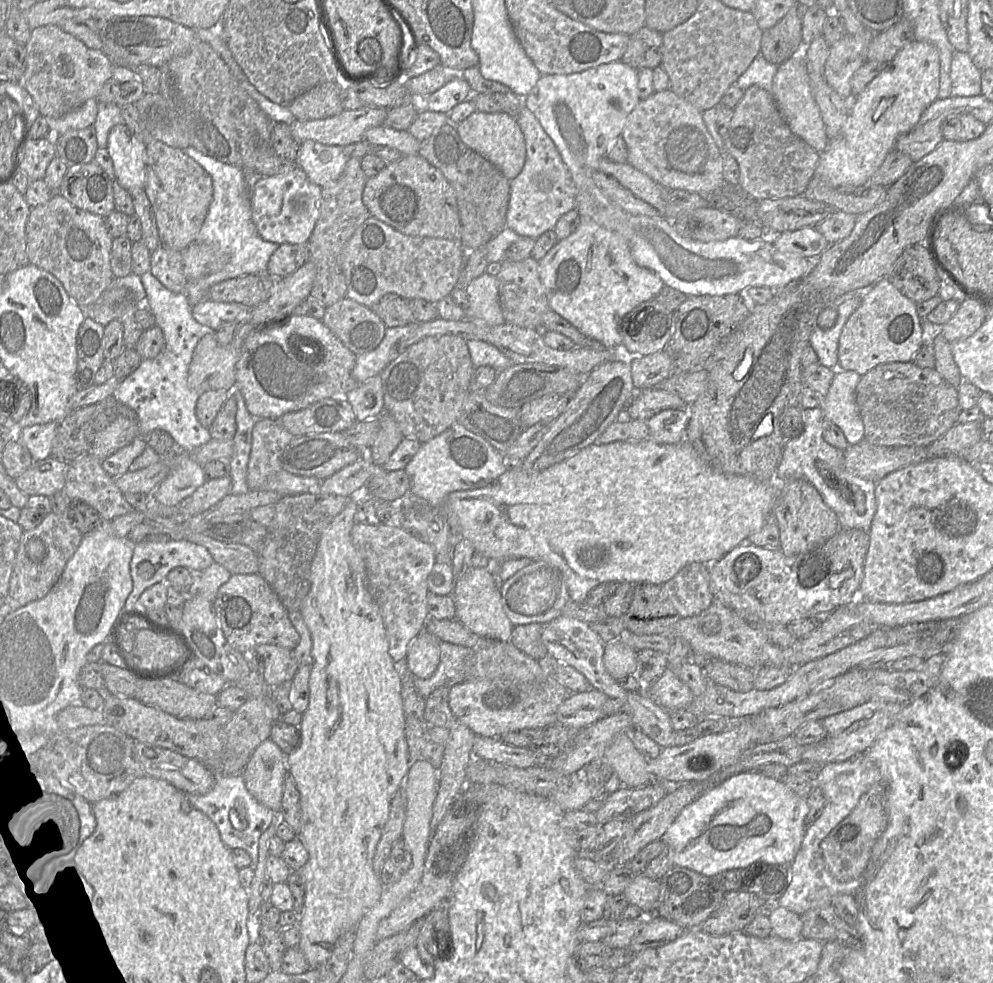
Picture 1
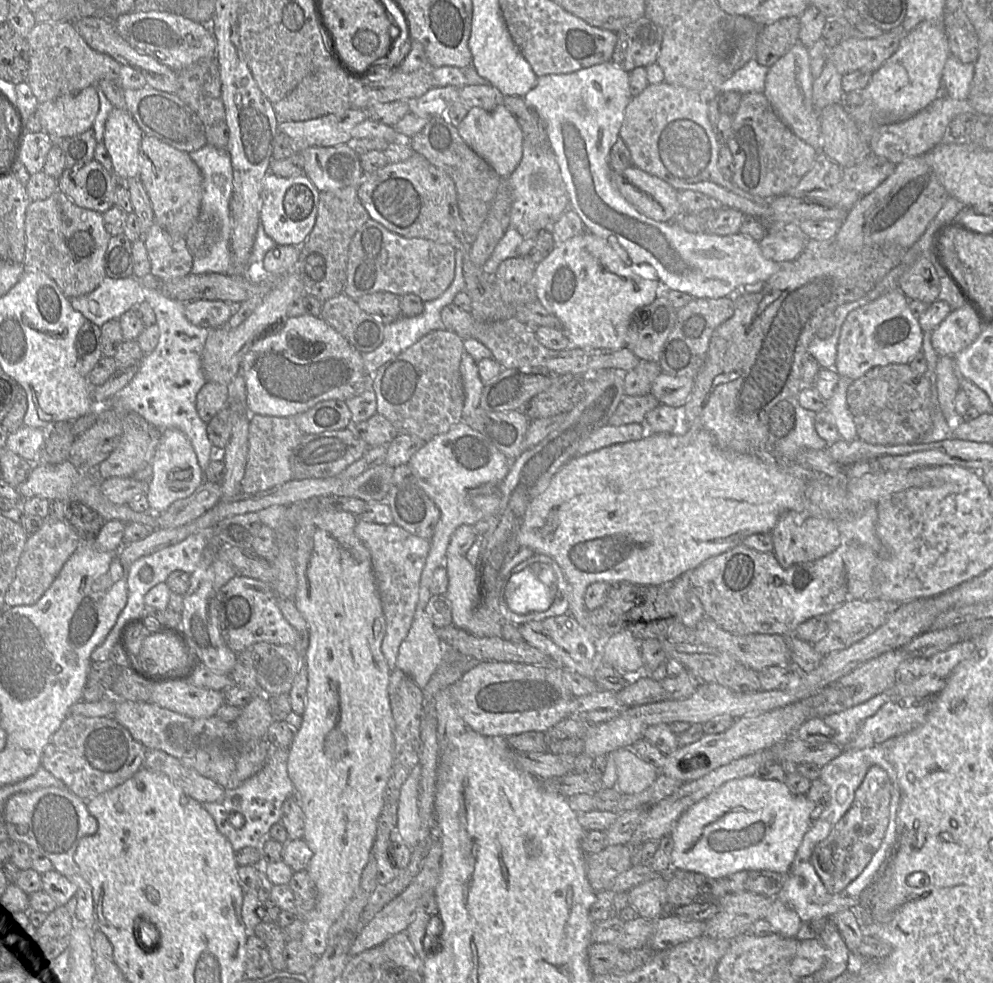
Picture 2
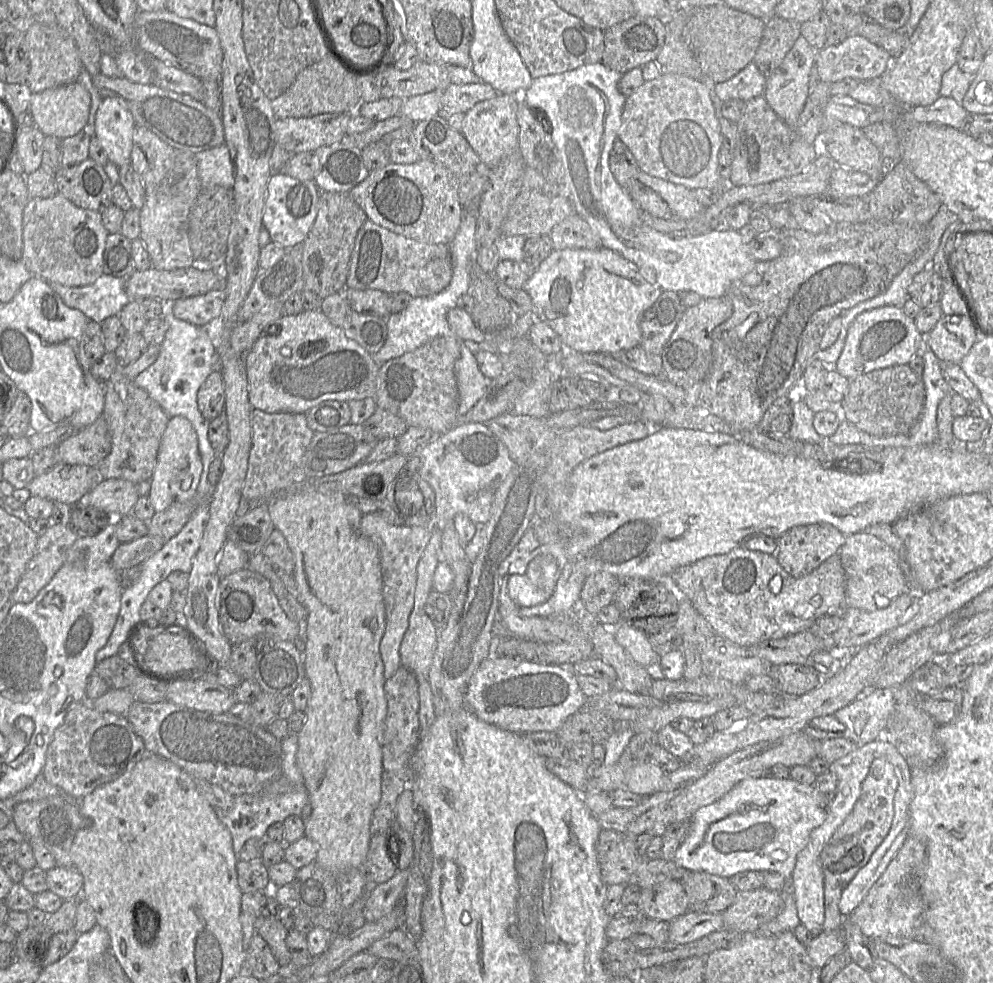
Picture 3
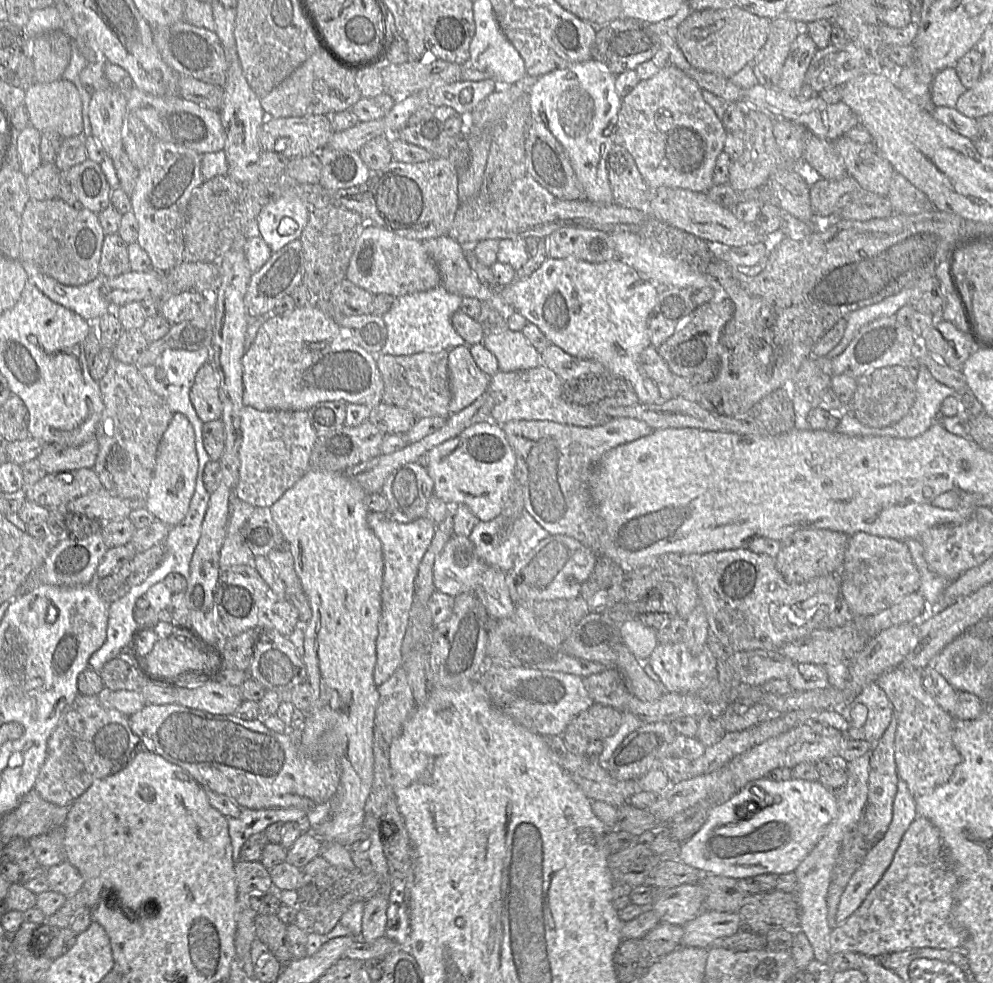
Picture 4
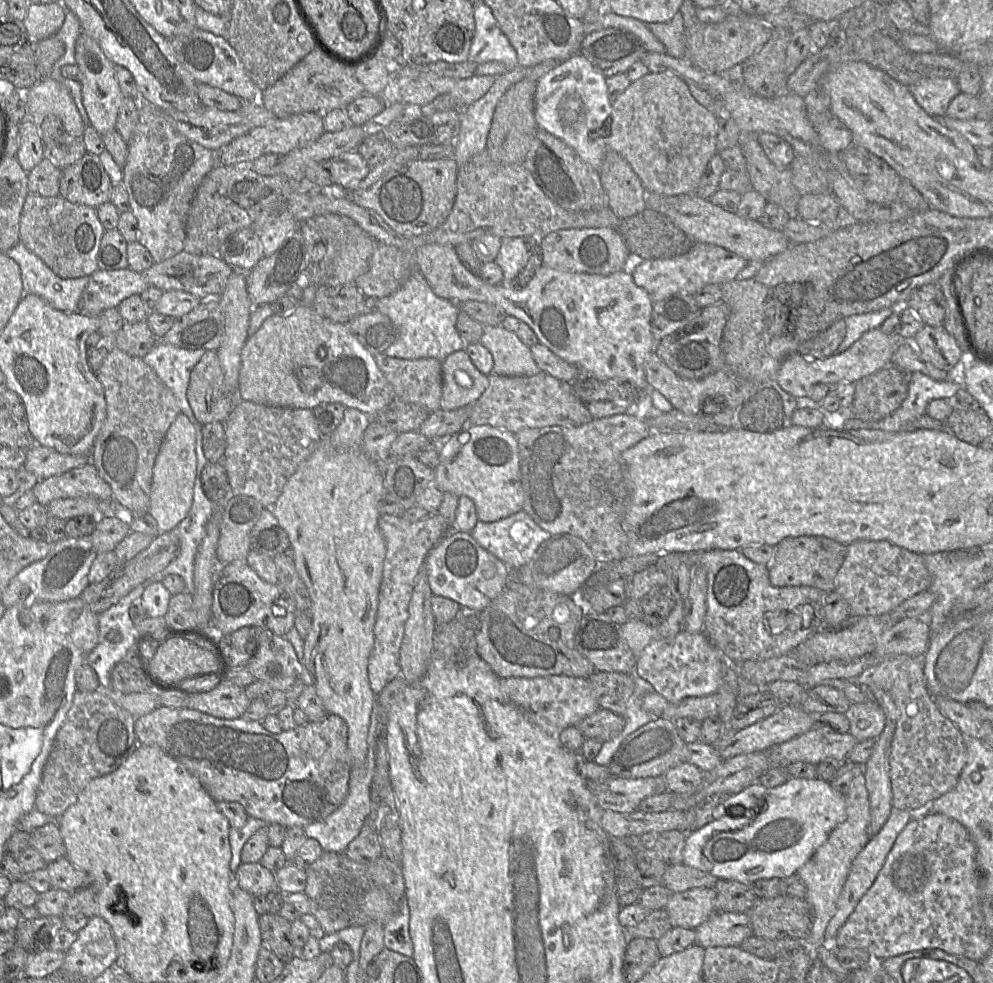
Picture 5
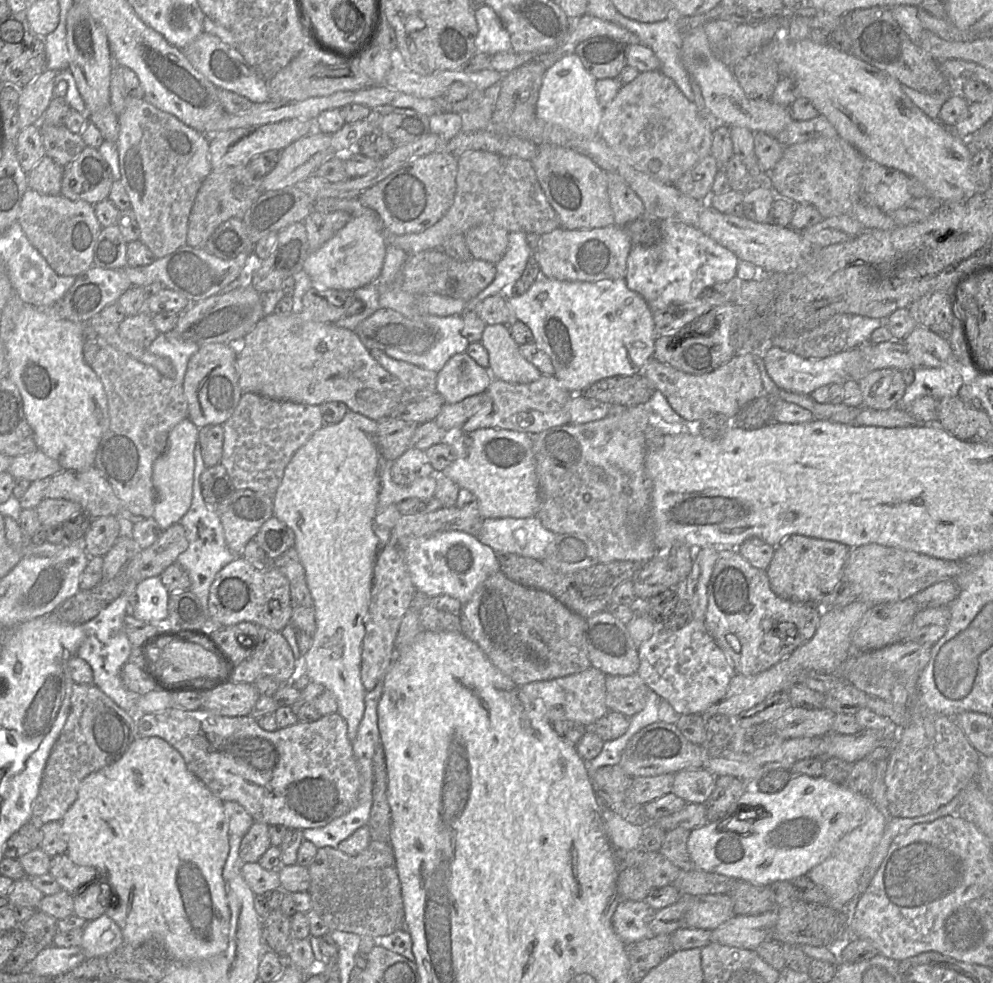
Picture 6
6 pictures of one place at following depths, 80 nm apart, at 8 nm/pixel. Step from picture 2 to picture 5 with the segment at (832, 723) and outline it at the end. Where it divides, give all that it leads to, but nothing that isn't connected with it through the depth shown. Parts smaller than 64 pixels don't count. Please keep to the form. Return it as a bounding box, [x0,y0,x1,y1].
[844,699,886,742]

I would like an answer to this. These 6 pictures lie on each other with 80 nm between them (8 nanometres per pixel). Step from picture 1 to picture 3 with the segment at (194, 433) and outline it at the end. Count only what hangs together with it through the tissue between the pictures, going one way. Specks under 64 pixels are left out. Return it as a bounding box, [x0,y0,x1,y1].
[134,301,231,470]

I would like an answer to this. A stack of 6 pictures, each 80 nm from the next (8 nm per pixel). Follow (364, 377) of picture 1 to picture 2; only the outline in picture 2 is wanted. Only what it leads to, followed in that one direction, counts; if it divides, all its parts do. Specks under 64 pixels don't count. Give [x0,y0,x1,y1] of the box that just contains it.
[362,250,466,375]

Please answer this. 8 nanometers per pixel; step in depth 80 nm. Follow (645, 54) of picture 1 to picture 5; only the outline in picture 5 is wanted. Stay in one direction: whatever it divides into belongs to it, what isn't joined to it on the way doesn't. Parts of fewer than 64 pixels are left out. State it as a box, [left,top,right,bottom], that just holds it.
[579,28,646,77]

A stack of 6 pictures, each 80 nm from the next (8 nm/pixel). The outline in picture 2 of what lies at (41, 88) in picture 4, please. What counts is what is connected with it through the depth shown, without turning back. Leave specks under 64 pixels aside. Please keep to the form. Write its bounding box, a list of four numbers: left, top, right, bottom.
[35,86,98,139]

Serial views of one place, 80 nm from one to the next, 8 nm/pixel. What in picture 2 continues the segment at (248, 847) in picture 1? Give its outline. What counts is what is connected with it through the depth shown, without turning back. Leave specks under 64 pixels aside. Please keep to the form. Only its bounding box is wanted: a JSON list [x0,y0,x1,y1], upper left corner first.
[201,747,295,852]

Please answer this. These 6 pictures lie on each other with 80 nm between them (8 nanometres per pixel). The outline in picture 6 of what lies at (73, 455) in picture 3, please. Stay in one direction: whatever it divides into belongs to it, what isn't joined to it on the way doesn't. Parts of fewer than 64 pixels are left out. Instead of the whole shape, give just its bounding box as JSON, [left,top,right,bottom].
[7,449,61,482]

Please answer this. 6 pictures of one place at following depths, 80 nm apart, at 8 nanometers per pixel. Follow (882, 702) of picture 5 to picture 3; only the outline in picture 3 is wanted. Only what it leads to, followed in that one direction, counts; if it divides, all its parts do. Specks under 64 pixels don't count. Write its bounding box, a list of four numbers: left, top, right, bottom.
[820,758,897,932]

